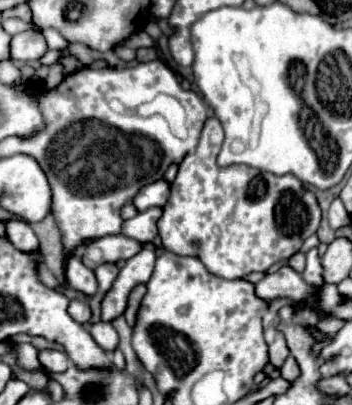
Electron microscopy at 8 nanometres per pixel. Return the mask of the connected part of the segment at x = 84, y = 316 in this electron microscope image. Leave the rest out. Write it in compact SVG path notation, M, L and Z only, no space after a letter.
M71 300L71 304L69 304L69 314L71 314L71 318L75 320L75 322L79 322L79 324L85 324L89 318L91 318L91 310L89 310L89 306L87 306L87 302L83 302L83 300Z

